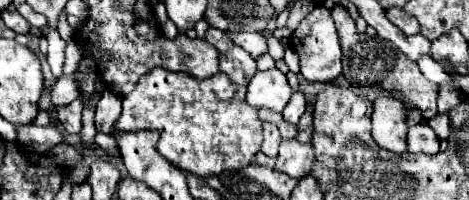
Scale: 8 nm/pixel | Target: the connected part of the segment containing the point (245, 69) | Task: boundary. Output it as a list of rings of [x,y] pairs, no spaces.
[[[207,28],[205,40],[219,50],[219,68],[221,72],[227,72],[233,82],[247,84],[253,78],[253,74],[257,72],[255,60],[245,50],[239,50],[239,46],[231,44],[225,32],[217,28]]]

